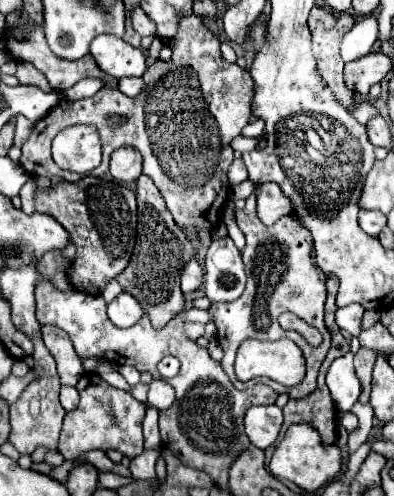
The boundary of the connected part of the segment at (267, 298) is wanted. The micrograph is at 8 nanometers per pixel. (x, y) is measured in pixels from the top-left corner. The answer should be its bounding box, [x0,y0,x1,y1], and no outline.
[210,194,330,398]

